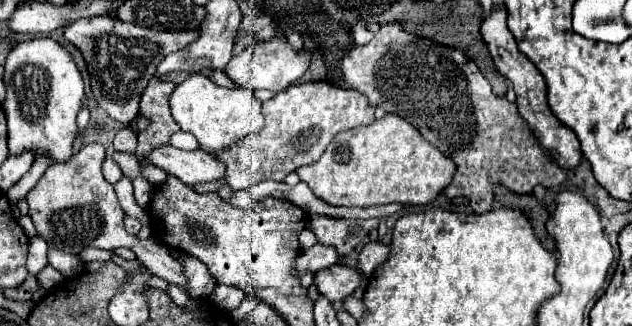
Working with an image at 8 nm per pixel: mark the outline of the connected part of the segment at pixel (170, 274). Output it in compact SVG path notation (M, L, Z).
M88 144L88 146L80 148L70 162L48 166L44 176L36 184L36 188L32 188L28 192L28 196L26 196L26 202L30 206L30 218L32 218L34 226L36 226L36 230L40 232L40 236L46 242L54 244L56 248L60 248L64 252L82 252L82 248L88 248L88 246L106 248L106 250L114 250L118 246L126 246L156 276L164 278L168 284L176 284L180 288L186 288L188 280L186 280L186 274L184 274L184 266L168 254L166 246L162 246L162 244L158 244L156 240L150 240L150 238L140 240L138 236L128 236L128 232L124 230L124 216L126 216L126 212L118 204L118 196L114 192L114 186L110 182L106 182L106 178L102 176L102 162L104 162L104 158L106 158L106 148L102 144Z

